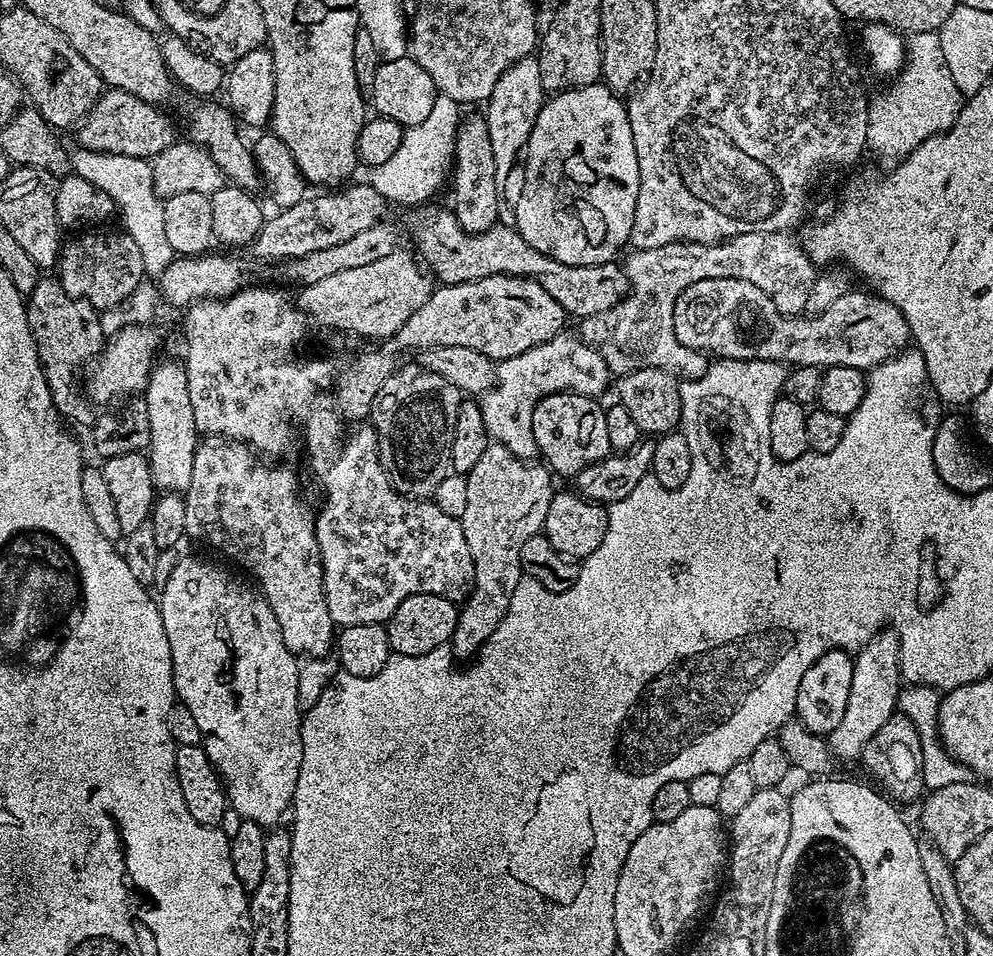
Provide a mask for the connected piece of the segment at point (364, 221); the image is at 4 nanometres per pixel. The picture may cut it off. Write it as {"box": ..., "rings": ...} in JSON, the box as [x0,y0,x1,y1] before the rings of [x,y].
{"box":[250,182,382,262],"rings":[[[360,182],[360,184],[352,184],[349,183],[347,187],[348,189],[345,192],[332,192],[336,190],[330,190],[326,196],[316,196],[311,200],[311,198],[305,198],[303,200],[299,200],[294,206],[290,206],[289,208],[281,208],[279,209],[278,214],[280,216],[272,216],[269,215],[267,219],[264,221],[264,228],[260,231],[252,239],[252,243],[250,245],[250,251],[252,251],[251,259],[253,261],[256,260],[276,260],[275,262],[282,262],[284,260],[293,260],[294,258],[300,258],[302,254],[314,254],[314,250],[327,250],[330,246],[338,246],[338,242],[350,242],[350,238],[356,237],[362,230],[370,230],[370,226],[374,226],[375,224],[381,223],[382,216],[380,216],[380,207],[382,207],[382,201],[380,199],[380,195],[378,194],[378,190],[374,190],[367,182]]]}

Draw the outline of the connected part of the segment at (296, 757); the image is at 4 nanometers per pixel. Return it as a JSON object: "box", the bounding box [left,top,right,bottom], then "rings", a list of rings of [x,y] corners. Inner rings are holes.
{"box":[158,554,304,826],"rings":[[[187,554],[181,555],[180,561],[170,570],[170,574],[166,578],[166,582],[159,589],[160,596],[158,595],[158,603],[160,605],[160,617],[162,618],[162,626],[166,630],[166,642],[170,642],[170,658],[172,659],[172,681],[176,687],[176,694],[179,703],[186,706],[186,710],[190,710],[190,714],[194,714],[194,722],[198,722],[198,730],[202,737],[202,747],[204,753],[210,758],[210,762],[216,768],[217,772],[220,773],[220,779],[224,785],[224,791],[228,797],[228,803],[231,808],[238,810],[241,820],[249,820],[255,824],[261,826],[276,826],[281,823],[280,820],[284,816],[284,811],[291,809],[293,807],[294,801],[296,799],[296,787],[298,786],[298,770],[304,766],[304,734],[302,731],[302,709],[298,700],[298,672],[299,663],[297,657],[293,652],[288,649],[286,642],[282,642],[282,630],[278,626],[278,618],[274,618],[274,610],[270,610],[270,606],[264,600],[263,596],[260,595],[259,591],[255,587],[243,584],[240,580],[235,580],[230,573],[224,568],[219,568],[216,564],[211,564],[208,560],[199,560],[196,556],[187,556]]]}

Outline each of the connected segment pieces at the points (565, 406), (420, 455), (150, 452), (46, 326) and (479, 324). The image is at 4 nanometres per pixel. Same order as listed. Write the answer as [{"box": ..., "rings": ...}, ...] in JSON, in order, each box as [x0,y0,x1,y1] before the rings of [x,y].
[{"box":[532,390,612,478],"rings":[[[580,390],[555,392],[549,396],[541,396],[534,406],[532,426],[534,428],[536,451],[539,459],[557,477],[568,476],[568,478],[575,478],[582,470],[586,470],[586,466],[594,466],[594,462],[602,462],[612,452],[610,433],[606,431],[606,411],[602,404],[600,408],[599,402],[591,400],[588,396],[591,395],[585,394]]]},{"box":[370,362,461,497],"rings":[[[416,362],[406,365],[401,372],[393,371],[382,382],[372,403],[370,427],[375,430],[378,437],[380,465],[384,467],[388,481],[396,487],[401,496],[435,497],[438,482],[442,482],[442,478],[450,475],[452,431],[461,399],[460,391],[450,382],[446,382],[446,378],[438,378],[438,374],[427,372]]]},{"box":[142,364,198,494],"rings":[[[172,364],[160,365],[148,379],[142,398],[146,402],[146,414],[150,414],[150,442],[146,449],[152,484],[161,493],[183,494],[190,486],[194,474],[194,454],[198,433],[194,422],[194,406],[190,406],[188,374]]]},{"box":[26,278,106,425],"rings":[[[41,278],[37,282],[37,288],[27,297],[26,307],[30,334],[34,334],[34,346],[46,374],[46,386],[50,386],[54,406],[69,425],[91,425],[94,420],[94,405],[88,399],[85,389],[81,385],[79,388],[76,383],[80,380],[80,371],[84,367],[87,369],[90,362],[95,361],[104,351],[106,335],[104,336],[104,328],[100,325],[101,313],[93,308],[89,300],[77,300],[76,297],[69,296],[56,278]]]},{"box":[394,276,566,362],"rings":[[[491,276],[465,284],[440,284],[433,287],[428,300],[404,325],[396,331],[394,343],[400,348],[433,348],[434,346],[470,346],[470,350],[478,350],[478,354],[486,354],[489,360],[499,362],[506,358],[514,358],[518,354],[526,354],[534,346],[542,346],[550,338],[561,335],[565,331],[566,313],[542,286],[533,280],[521,276]]]}]

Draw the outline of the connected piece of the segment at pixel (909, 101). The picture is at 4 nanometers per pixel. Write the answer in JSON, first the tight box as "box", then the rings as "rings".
{"box":[867,32,966,158],"rings":[[[914,32],[907,37],[904,65],[892,82],[885,92],[875,93],[868,101],[867,147],[895,158],[909,156],[926,138],[948,131],[966,103],[958,86],[954,86],[954,78],[950,78],[939,32]]]}

